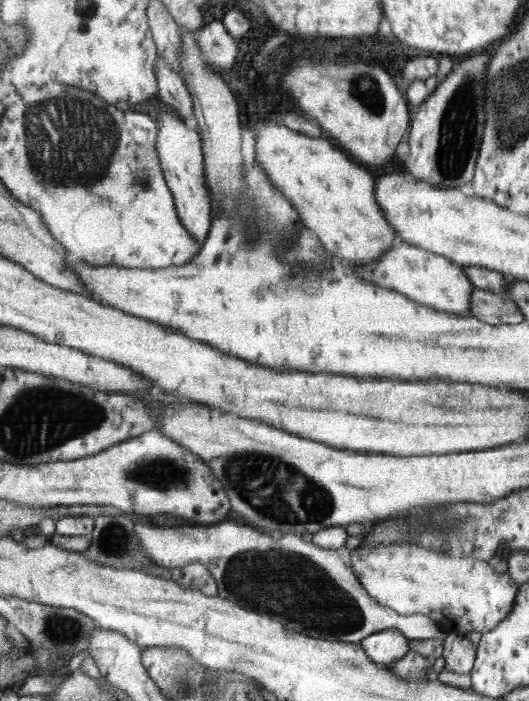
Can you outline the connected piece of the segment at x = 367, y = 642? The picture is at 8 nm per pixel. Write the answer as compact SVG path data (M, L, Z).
M396 629L378 632L362 640L360 646L376 664L387 667L411 650L409 640Z

